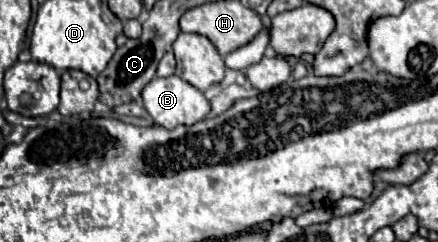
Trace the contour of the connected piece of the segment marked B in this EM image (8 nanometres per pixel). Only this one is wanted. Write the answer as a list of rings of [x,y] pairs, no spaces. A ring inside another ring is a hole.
[[[178,75],[160,79],[154,77],[142,91],[142,101],[144,101],[144,109],[150,113],[150,117],[154,119],[156,125],[162,125],[166,129],[174,129],[178,125],[196,125],[198,121],[206,119],[206,115],[210,113],[210,103],[206,101],[204,93],[196,87],[192,87],[188,81],[184,81]]]

